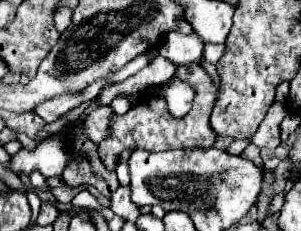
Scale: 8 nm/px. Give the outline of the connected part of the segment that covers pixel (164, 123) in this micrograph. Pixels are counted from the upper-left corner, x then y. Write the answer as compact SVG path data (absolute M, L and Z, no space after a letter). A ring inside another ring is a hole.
M197 63L179 65L175 77L181 77L181 81L189 81L189 85L193 85L197 89L193 109L181 121L175 121L175 117L169 117L169 111L165 109L165 101L161 101L161 97L153 97L153 95L143 93L143 97L139 99L139 103L133 109L129 109L125 115L113 115L113 119L111 119L111 123L113 123L111 137L107 137L99 145L99 157L105 161L107 169L113 171L115 169L113 161L117 161L117 157L121 155L123 149L133 147L133 145L139 149L147 149L147 151L169 151L169 149L187 149L187 147L207 149L215 143L217 135L209 127L209 113L213 109L217 85L211 83L209 75Z

